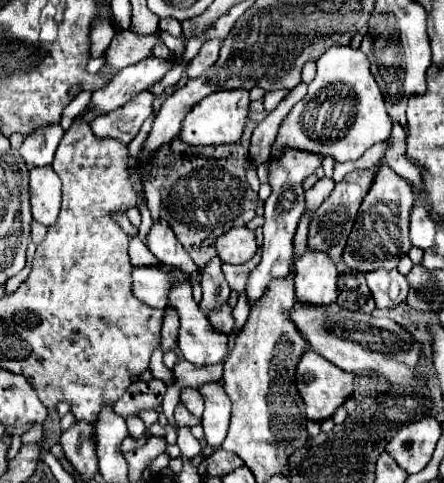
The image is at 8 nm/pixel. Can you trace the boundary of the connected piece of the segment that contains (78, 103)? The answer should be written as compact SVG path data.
M86 89L86 91L82 91L82 93L63 110L60 124L65 131L67 131L72 124L74 120L73 117L76 117L76 115L84 109L84 105L90 101L90 97L92 97L92 91Z

